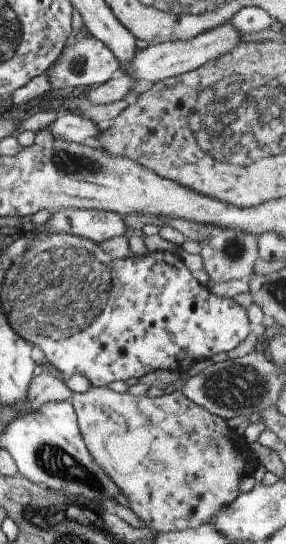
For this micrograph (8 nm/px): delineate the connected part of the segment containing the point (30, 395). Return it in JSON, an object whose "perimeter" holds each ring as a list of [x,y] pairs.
{"perimeter":[[[43,368],[38,376],[32,377],[27,386],[25,404],[31,410],[41,408],[47,402],[63,402],[71,398],[72,391],[67,388],[64,381]]]}

